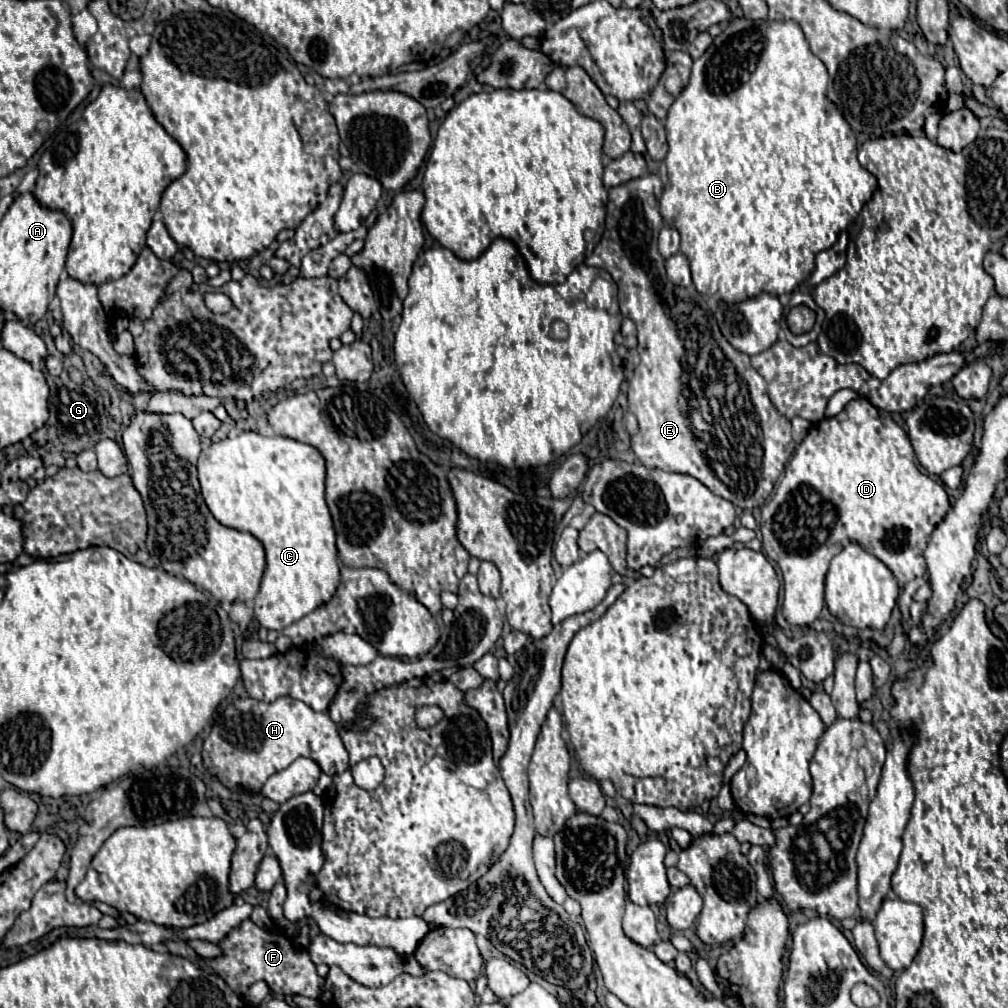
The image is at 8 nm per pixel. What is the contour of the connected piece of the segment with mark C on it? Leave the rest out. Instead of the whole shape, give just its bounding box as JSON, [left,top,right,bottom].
[198,432,340,630]

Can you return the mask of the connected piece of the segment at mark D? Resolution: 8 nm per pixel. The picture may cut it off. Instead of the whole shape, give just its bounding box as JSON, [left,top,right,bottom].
[760,398,950,624]

